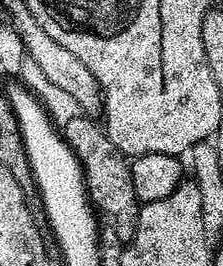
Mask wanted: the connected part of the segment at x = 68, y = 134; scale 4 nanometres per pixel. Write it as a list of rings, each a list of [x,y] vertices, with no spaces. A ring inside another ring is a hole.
[[[80,114],[62,126],[62,136],[83,168],[84,184],[93,208],[112,222],[112,227],[121,241],[127,241],[136,230],[136,219],[140,216],[142,206],[134,193],[132,165],[108,139],[107,130],[101,124],[99,127],[96,122],[95,118]]]

